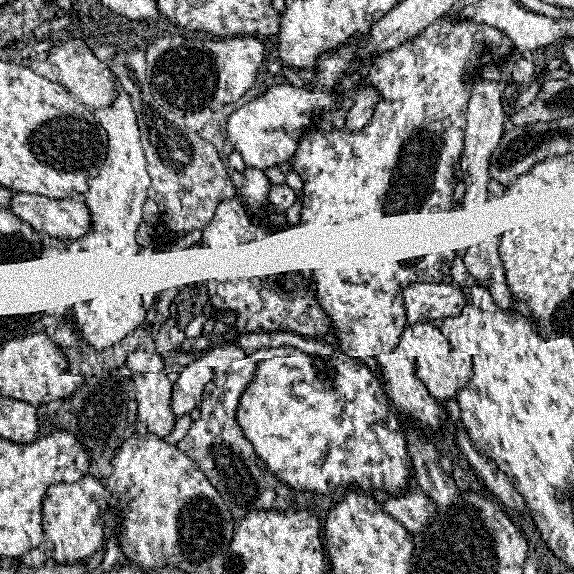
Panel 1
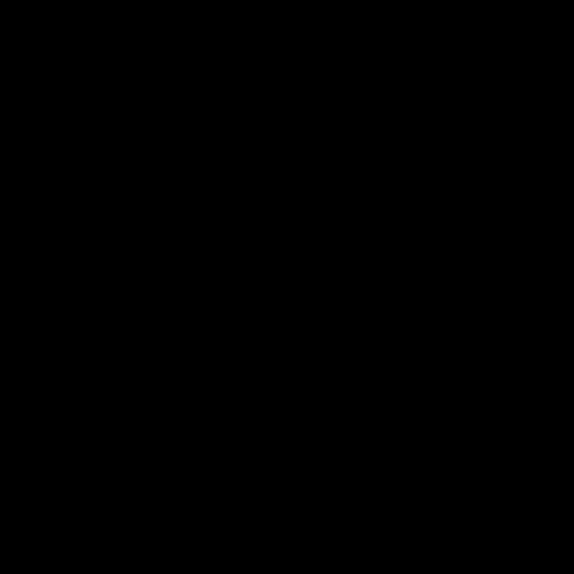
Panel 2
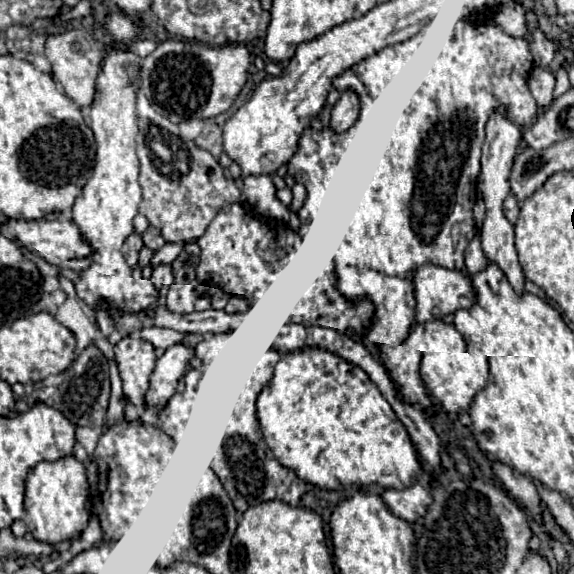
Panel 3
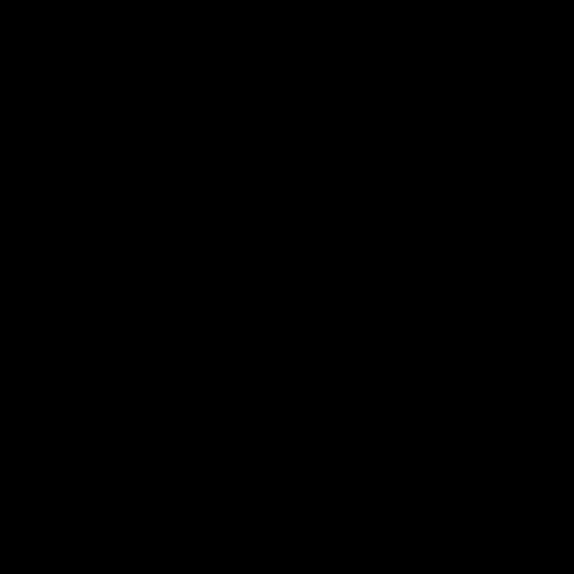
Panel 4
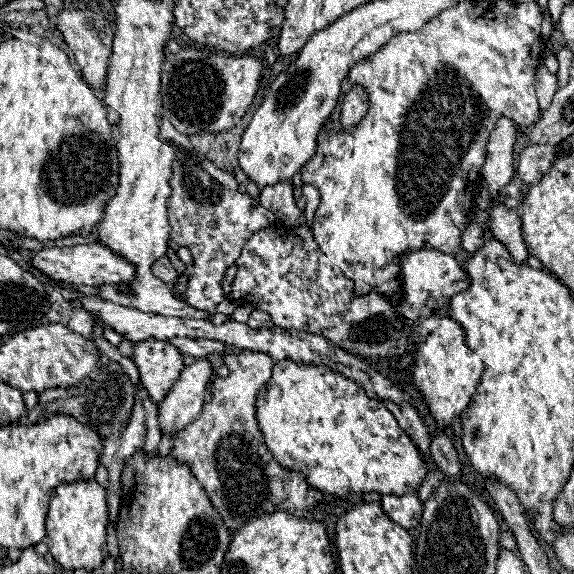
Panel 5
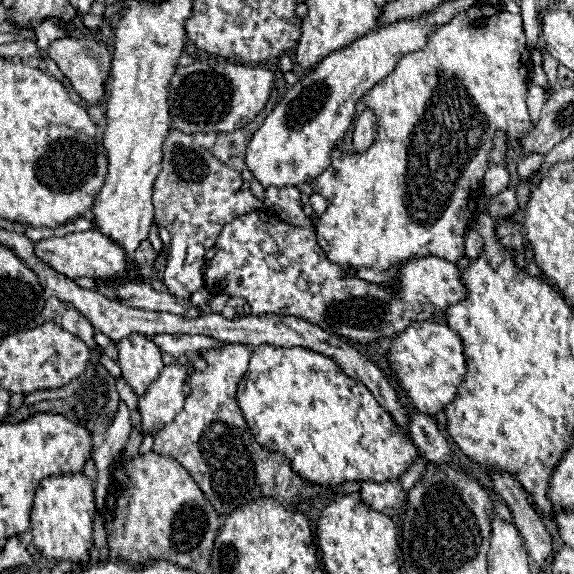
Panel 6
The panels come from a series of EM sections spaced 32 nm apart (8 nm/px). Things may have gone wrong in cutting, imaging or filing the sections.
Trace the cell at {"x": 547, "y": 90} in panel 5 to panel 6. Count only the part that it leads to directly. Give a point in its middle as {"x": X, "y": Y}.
{"x": 536, "y": 98}

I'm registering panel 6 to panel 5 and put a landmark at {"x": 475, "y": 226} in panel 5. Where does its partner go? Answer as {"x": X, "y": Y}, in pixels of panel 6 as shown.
{"x": 479, "y": 234}

